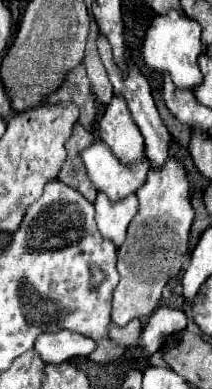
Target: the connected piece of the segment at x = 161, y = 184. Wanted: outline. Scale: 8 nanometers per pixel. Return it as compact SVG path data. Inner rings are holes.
M173 155L159 169L151 169L147 181L137 189L139 211L131 219L127 239L119 247L119 273L121 281L113 293L111 321L125 327L131 319L149 317L159 301L165 285L179 273L185 253L189 251L189 231L193 223L193 207L189 201L189 181L185 165ZM139 243L139 245L137 245ZM167 269L175 269L167 271Z

